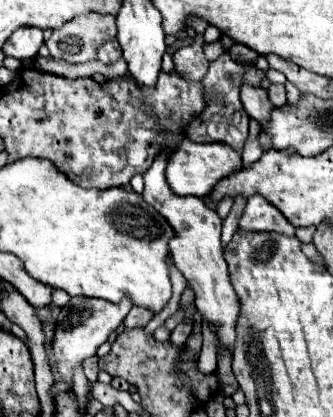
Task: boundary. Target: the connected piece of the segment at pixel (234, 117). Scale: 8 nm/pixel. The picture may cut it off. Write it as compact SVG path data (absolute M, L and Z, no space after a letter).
M228 36L220 38L226 46L226 52L209 64L206 78L202 84L206 86L206 108L200 116L194 116L186 126L186 136L192 142L224 142L232 146L236 152L242 152L242 146L248 138L248 114L240 102L240 84L242 84L244 68L228 56L228 48L234 44Z

